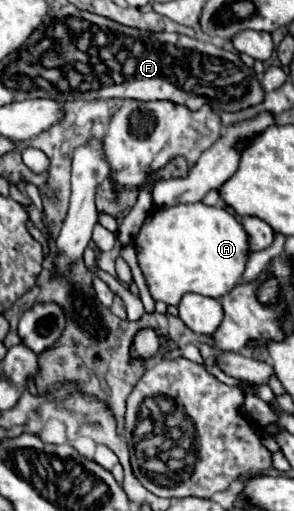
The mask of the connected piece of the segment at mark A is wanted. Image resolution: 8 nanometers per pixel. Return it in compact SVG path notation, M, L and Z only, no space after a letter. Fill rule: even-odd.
M202 202L180 204L174 208L148 214L140 232L134 238L134 246L136 246L138 262L152 298L162 300L166 304L174 304L174 306L180 302L180 296L186 292L196 292L210 298L220 298L228 294L242 280L246 262L250 258L248 234L244 226L236 220L236 216L230 214L226 208L206 206Z

